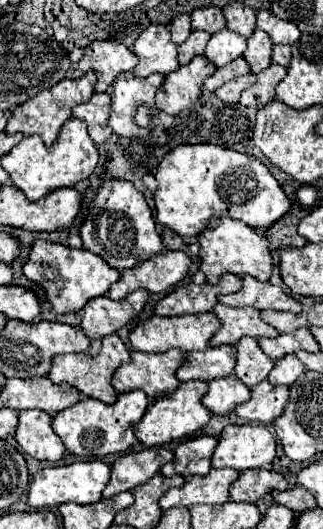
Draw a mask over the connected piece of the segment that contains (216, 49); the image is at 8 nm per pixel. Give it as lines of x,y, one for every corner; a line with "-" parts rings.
221,29
219,33
213,33
213,37
209,39
209,43
205,47
205,55
217,67
223,67
223,65
235,61
237,57
241,57
245,49
247,49
247,41
243,39
243,35
235,35
229,29

